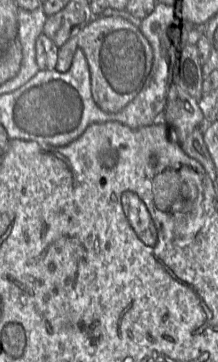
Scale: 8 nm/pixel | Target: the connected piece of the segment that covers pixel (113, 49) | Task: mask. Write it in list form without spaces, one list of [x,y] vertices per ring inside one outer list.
[[[98,16],[59,48],[58,72],[70,69],[78,48],[83,50],[89,66],[95,103],[106,113],[121,111],[138,94],[151,67],[153,54],[147,39],[136,26],[122,17]]]

